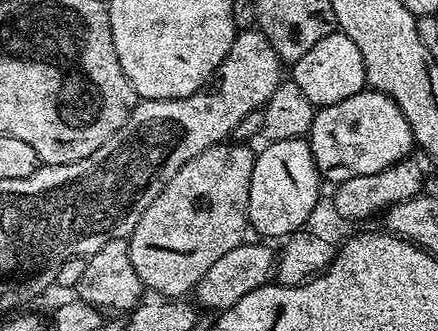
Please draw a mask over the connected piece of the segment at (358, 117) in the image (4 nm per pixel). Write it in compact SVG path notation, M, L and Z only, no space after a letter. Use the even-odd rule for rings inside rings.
M370 88L342 102L320 107L314 113L307 139L318 172L333 184L377 174L406 159L415 146L413 132L398 104L385 92Z

